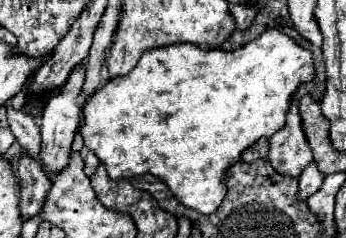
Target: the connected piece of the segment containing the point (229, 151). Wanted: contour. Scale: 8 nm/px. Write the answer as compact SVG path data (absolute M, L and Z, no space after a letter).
M267 29L259 39L239 47L239 49L233 49L233 51L227 51L223 53L223 49L207 49L203 51L201 47L193 47L189 43L185 45L173 45L173 47L163 47L163 49L151 49L147 51L139 63L135 65L135 69L131 69L127 75L121 75L117 79L109 79L107 85L99 87L93 95L87 97L85 105L83 105L83 127L81 127L81 137L85 139L85 151L91 151L99 157L99 161L107 167L107 173L113 181L121 181L121 179L131 179L131 177L137 177L137 175L145 175L145 173L151 173L155 177L159 177L169 189L171 193L175 195L175 199L179 203L183 203L185 207L191 207L203 215L209 215L213 211L217 211L217 207L221 205L223 197L225 197L225 171L241 161L241 153L251 147L257 139L261 137L271 137L275 131L279 131L285 123L285 113L289 109L289 99L291 95L295 93L295 89L301 85L301 83L307 83L311 81L315 75L313 71L313 57L311 57L311 51L299 47L293 39L289 39L285 33L277 31L277 29Z

